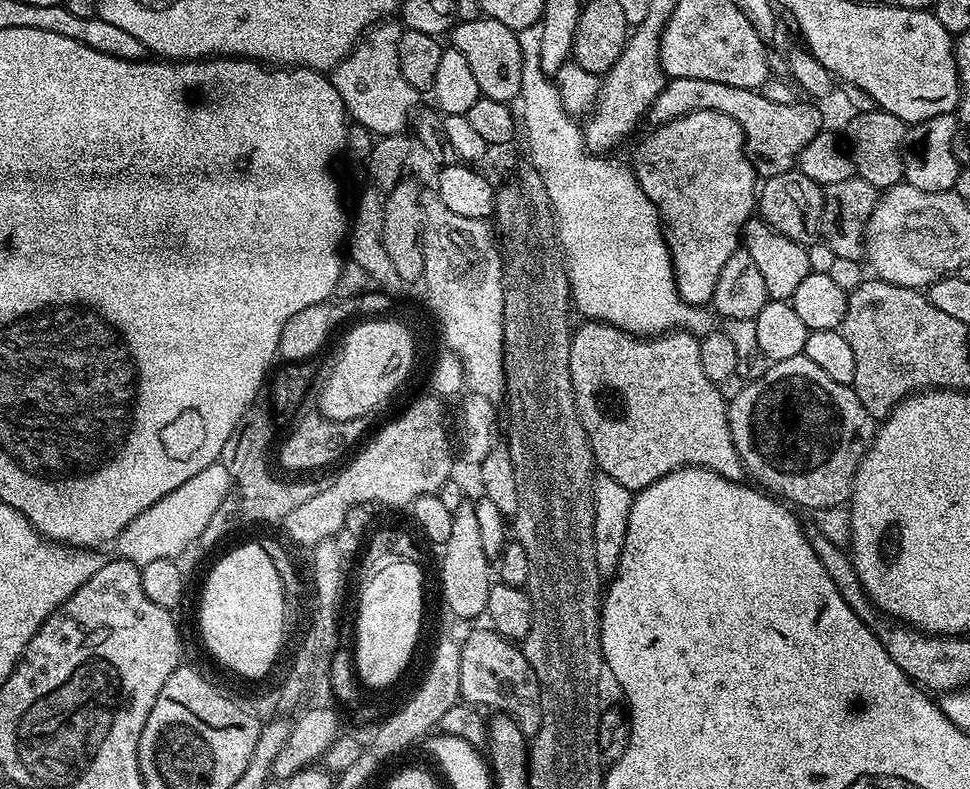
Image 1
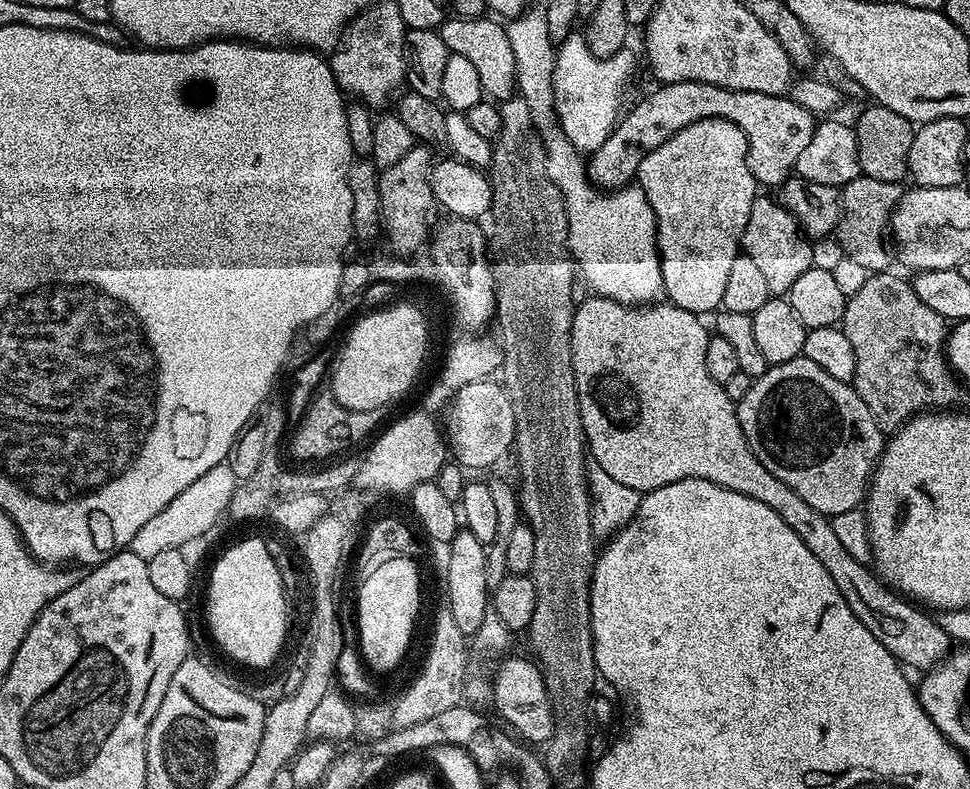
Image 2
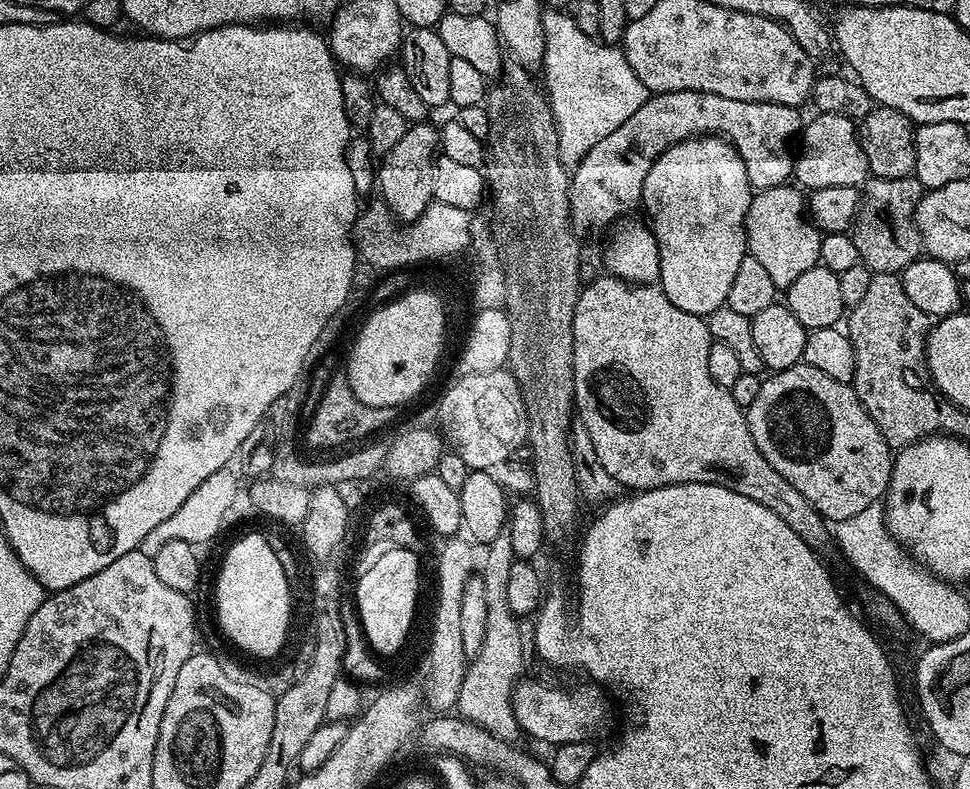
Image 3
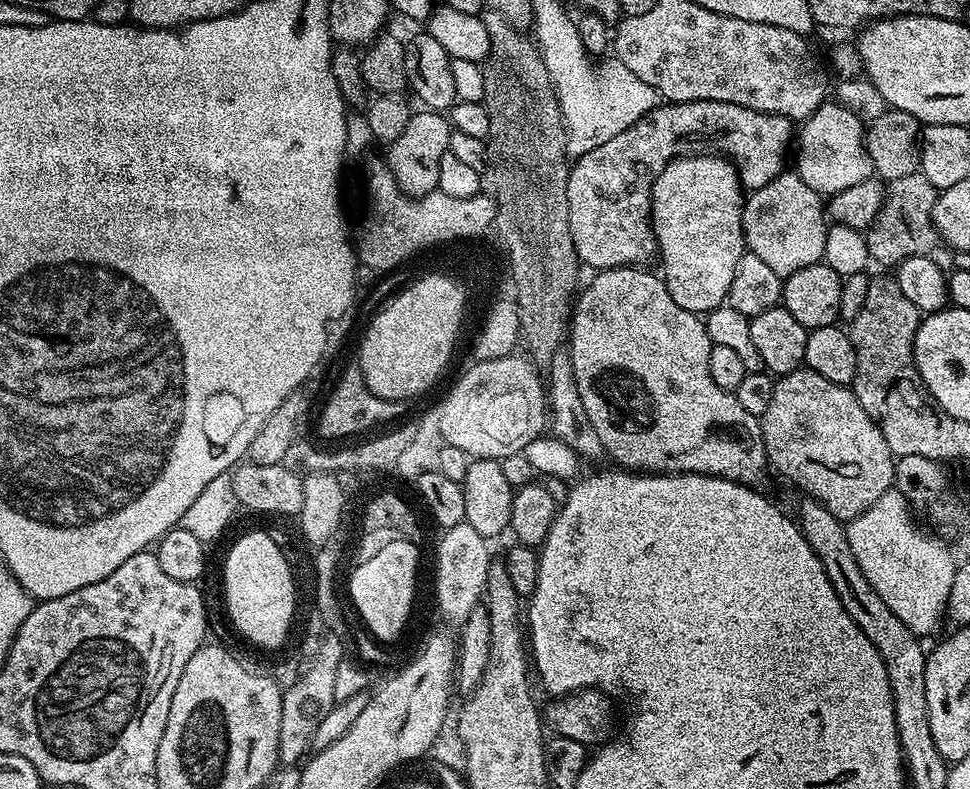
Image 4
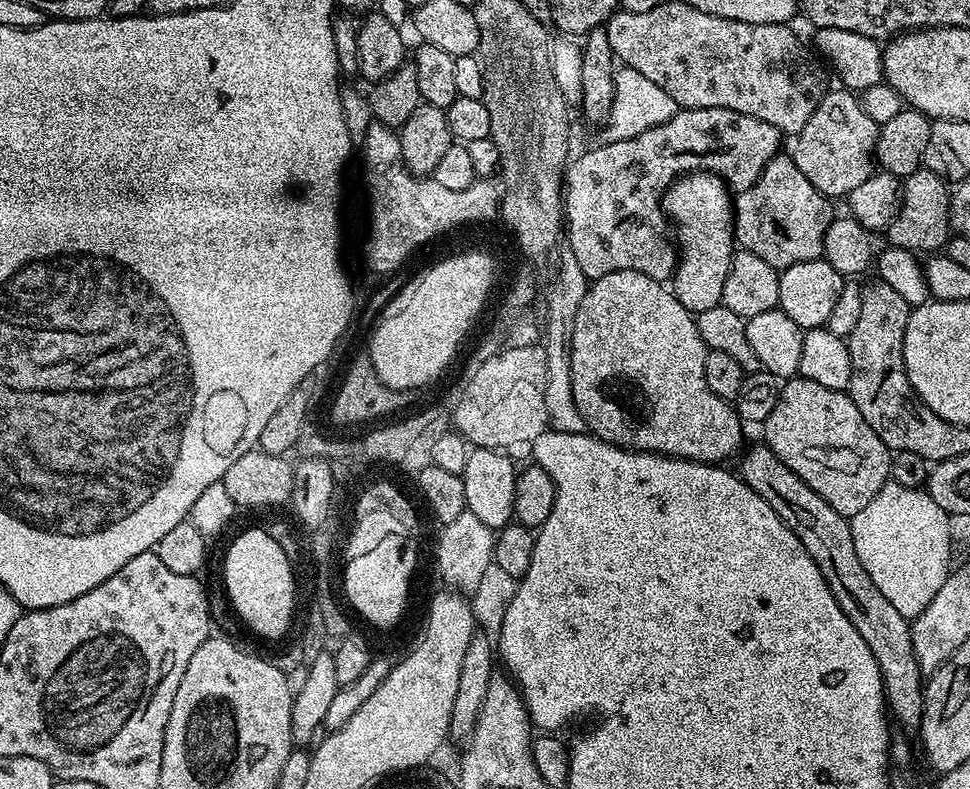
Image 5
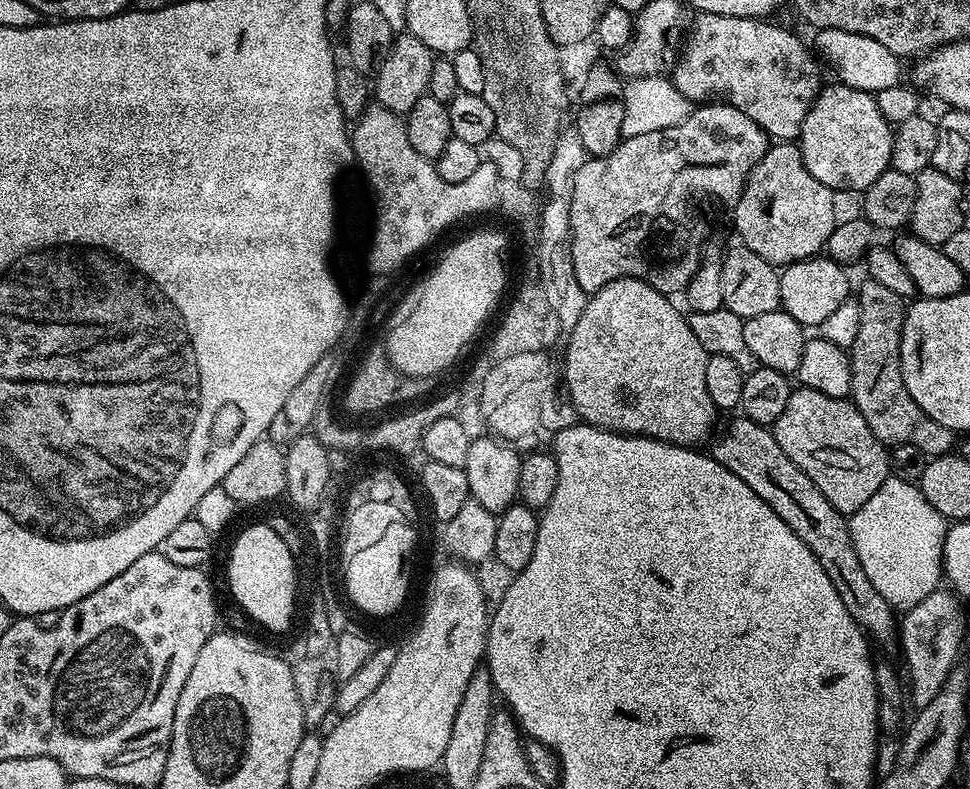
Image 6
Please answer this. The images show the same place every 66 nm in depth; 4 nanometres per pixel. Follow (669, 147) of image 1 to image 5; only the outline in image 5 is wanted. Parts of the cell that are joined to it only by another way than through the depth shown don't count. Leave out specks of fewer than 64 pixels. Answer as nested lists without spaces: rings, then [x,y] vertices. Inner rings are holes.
[[[689,172],[673,180],[664,193],[664,210],[674,225],[674,236],[678,241],[674,277],[678,302],[693,314],[710,310],[720,303],[722,286],[726,286],[726,274],[730,274],[732,254],[737,247],[734,200],[730,189],[715,172]]]

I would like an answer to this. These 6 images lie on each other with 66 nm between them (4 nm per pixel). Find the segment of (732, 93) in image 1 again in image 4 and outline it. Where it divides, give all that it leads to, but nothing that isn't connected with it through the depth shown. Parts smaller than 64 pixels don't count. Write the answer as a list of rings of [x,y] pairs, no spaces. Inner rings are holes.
[[[695,100],[694,102],[661,103],[653,112],[646,114],[630,130],[622,130],[610,142],[602,142],[590,150],[590,154],[575,157],[568,170],[566,186],[566,202],[570,210],[570,234],[574,242],[576,259],[581,265],[589,264],[592,270],[605,268],[622,268],[625,266],[644,266],[648,259],[657,255],[656,235],[652,233],[649,223],[652,215],[652,187],[662,174],[662,170],[676,159],[679,140],[701,140],[709,144],[713,153],[732,161],[740,173],[740,182],[745,189],[766,186],[780,173],[785,171],[784,151],[789,151],[794,140],[794,124],[778,114],[766,114],[758,110],[750,110],[746,106],[734,106],[734,102],[710,102]]]

